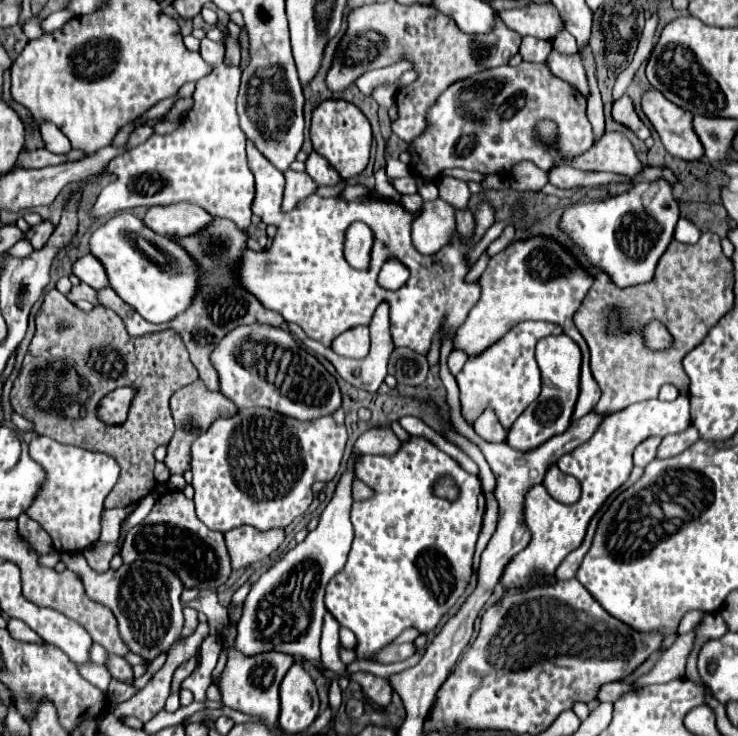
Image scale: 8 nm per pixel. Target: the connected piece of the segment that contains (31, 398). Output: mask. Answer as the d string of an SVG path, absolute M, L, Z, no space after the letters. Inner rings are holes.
M52 289L36 315L36 335L30 343L30 349L24 357L22 371L14 381L14 389L10 393L12 407L18 415L30 419L38 435L48 435L60 443L82 447L88 451L104 453L116 459L120 465L120 477L106 497L104 507L128 507L150 495L154 491L154 451L158 445L168 443L174 435L174 419L170 411L170 397L184 385L190 385L198 379L196 367L190 361L188 349L176 331L160 331L156 335L130 337L124 331L122 319L106 307L94 307L90 313L80 311L74 303L70 303L58 289ZM118 387L136 387L138 395L132 401L128 419L120 425L110 425L100 421L98 405L100 401Z

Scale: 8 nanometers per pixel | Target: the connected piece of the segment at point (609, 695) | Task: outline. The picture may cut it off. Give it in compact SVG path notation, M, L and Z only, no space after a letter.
M606 683L598 689L598 699L614 703L624 691L630 691L630 689L632 689L630 683Z

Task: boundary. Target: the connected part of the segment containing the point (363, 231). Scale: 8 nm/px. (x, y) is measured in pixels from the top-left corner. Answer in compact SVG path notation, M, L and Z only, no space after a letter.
M352 223L346 229L344 255L346 261L356 269L366 269L372 249L372 231L365 223Z

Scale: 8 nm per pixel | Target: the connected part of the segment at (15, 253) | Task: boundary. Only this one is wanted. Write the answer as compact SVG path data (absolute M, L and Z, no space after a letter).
M22 239L22 241L17 242L10 250L6 252L8 257L26 257L32 251L34 247L32 247L32 243L28 241L28 239Z

